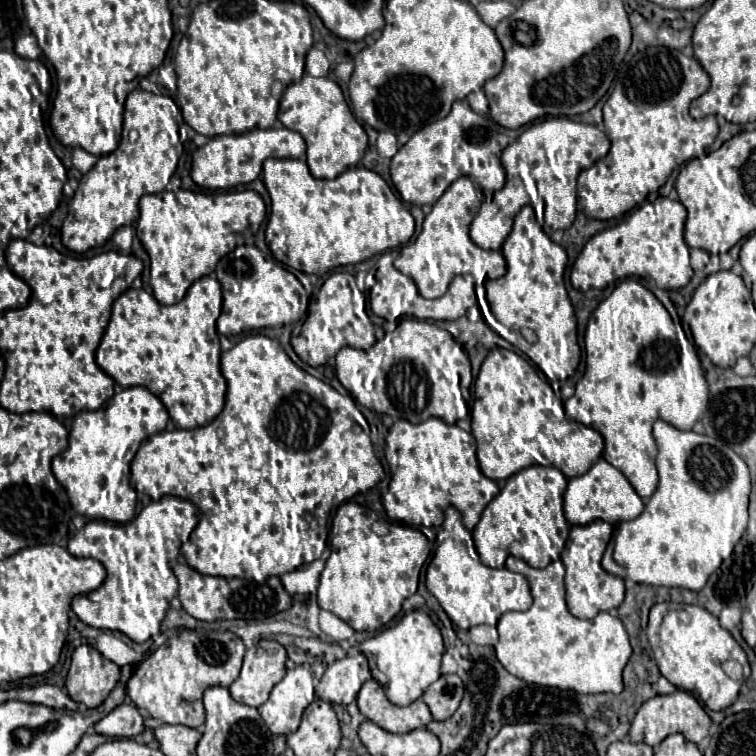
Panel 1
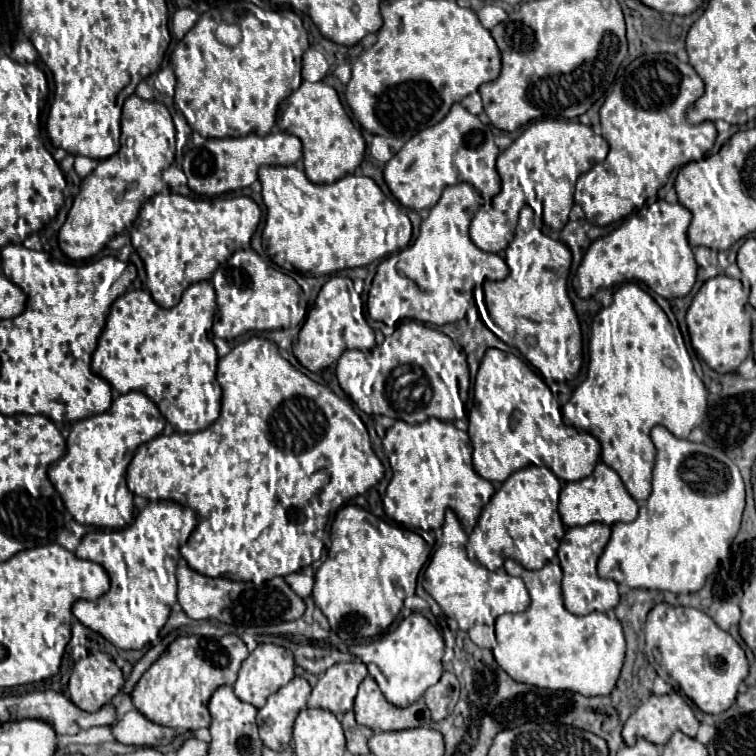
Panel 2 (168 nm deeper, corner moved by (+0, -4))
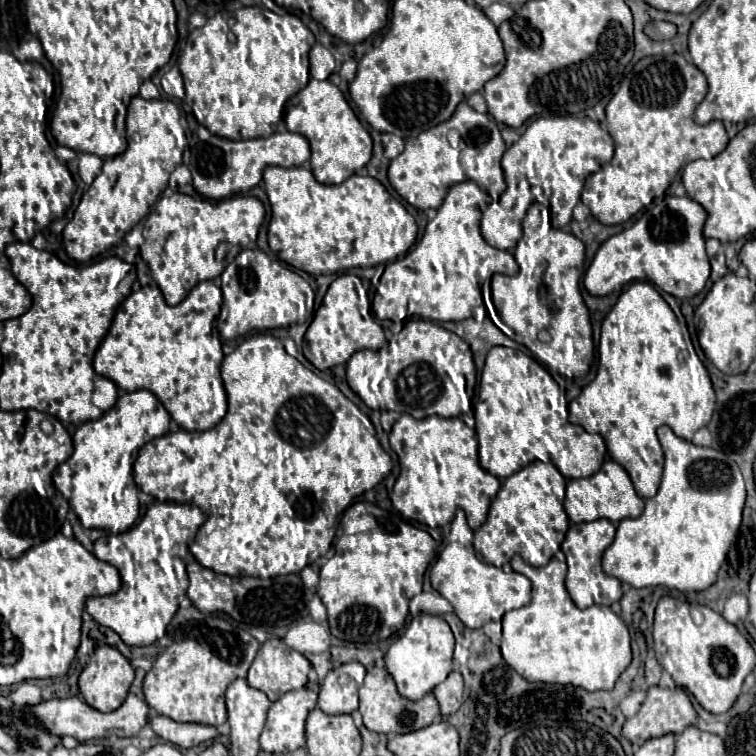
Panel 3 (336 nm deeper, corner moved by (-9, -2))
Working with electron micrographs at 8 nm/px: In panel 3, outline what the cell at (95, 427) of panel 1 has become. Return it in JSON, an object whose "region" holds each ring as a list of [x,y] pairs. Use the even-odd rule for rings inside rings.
{"region":[[[137,390],[131,394],[123,394],[117,400],[117,404],[111,410],[107,410],[101,418],[85,422],[77,428],[77,432],[73,434],[75,450],[71,458],[55,470],[53,484],[65,496],[65,500],[69,502],[69,506],[73,508],[73,512],[77,514],[77,518],[85,528],[101,528],[111,534],[119,534],[135,524],[135,520],[139,518],[139,500],[137,500],[139,490],[137,484],[133,482],[133,462],[143,444],[169,432],[169,422],[171,418],[163,408],[163,404],[155,398],[155,394],[151,394],[149,390]]]}

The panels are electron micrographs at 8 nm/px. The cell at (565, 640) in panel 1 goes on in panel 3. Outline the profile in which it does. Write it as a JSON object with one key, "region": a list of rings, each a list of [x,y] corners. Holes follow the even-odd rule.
{"region":[[[562,550],[543,568],[533,568],[519,556],[511,560],[511,566],[531,580],[533,598],[521,610],[503,616],[501,654],[505,662],[529,682],[571,684],[589,692],[611,690],[631,662],[631,638],[625,622],[609,606],[595,604],[579,610],[573,604],[565,590],[567,564]]]}

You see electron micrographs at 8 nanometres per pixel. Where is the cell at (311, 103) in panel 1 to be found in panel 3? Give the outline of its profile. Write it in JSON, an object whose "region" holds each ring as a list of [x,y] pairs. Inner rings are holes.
{"region":[[[309,80],[309,84],[285,104],[285,126],[303,134],[311,144],[311,170],[321,184],[339,184],[363,168],[371,158],[371,136],[357,120],[341,90],[329,80]]]}

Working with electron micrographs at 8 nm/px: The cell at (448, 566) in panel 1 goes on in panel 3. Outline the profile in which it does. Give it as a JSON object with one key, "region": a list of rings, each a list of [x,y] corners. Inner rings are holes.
{"region":[[[457,510],[451,522],[449,535],[445,538],[444,547],[431,566],[431,586],[451,602],[455,614],[467,628],[481,628],[489,620],[499,622],[501,616],[509,610],[521,608],[531,600],[531,582],[517,572],[503,572],[491,564],[481,562],[473,548],[474,533],[463,510]]]}

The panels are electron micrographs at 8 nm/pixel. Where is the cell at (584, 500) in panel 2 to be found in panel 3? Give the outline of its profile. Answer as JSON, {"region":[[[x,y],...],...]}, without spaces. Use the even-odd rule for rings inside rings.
{"region":[[[605,460],[601,470],[593,474],[591,478],[579,478],[567,482],[567,494],[565,494],[565,512],[571,522],[593,522],[599,518],[607,518],[611,522],[619,522],[623,518],[637,518],[643,512],[643,498],[637,496],[629,474],[613,460]]]}

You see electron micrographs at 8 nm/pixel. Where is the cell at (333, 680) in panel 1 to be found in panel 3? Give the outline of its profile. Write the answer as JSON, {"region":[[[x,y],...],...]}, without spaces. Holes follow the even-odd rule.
{"region":[[[359,662],[343,664],[331,670],[319,690],[319,708],[333,716],[333,714],[351,714],[359,706],[359,686],[365,678],[365,666]]]}

